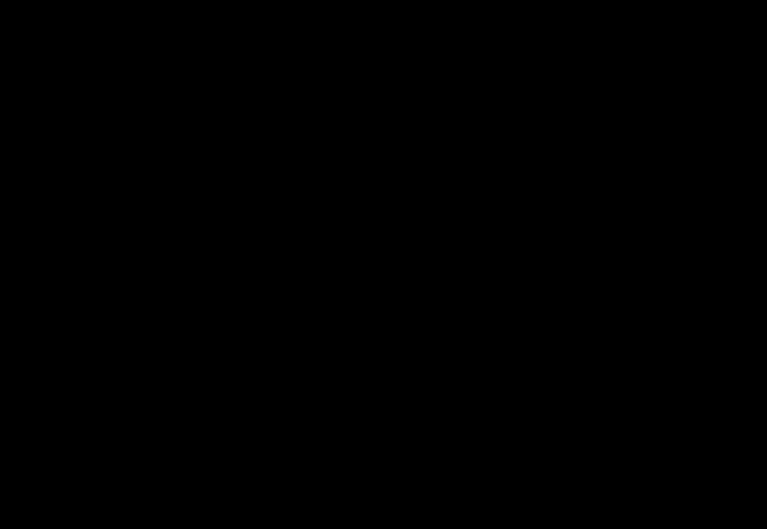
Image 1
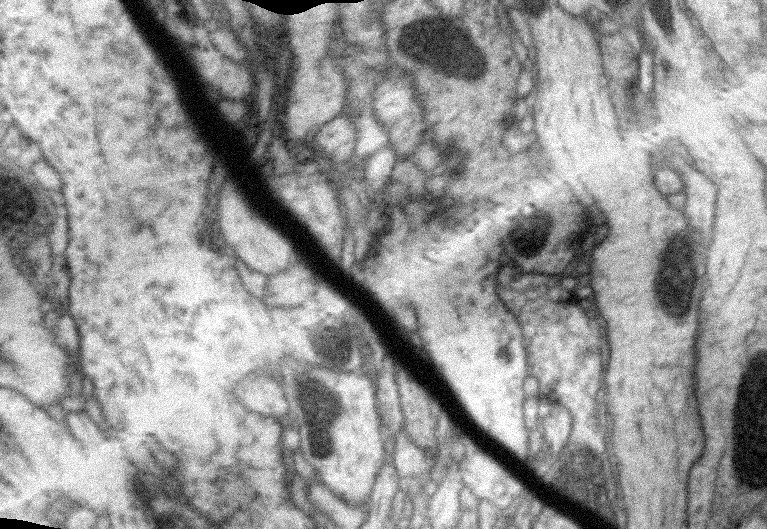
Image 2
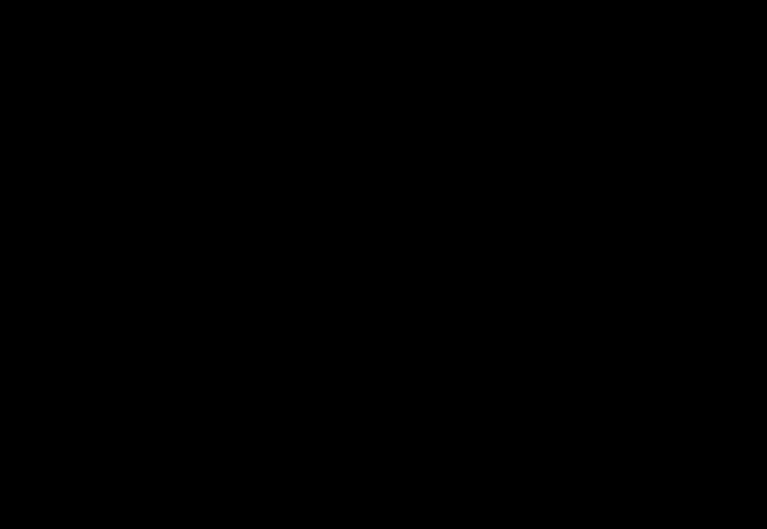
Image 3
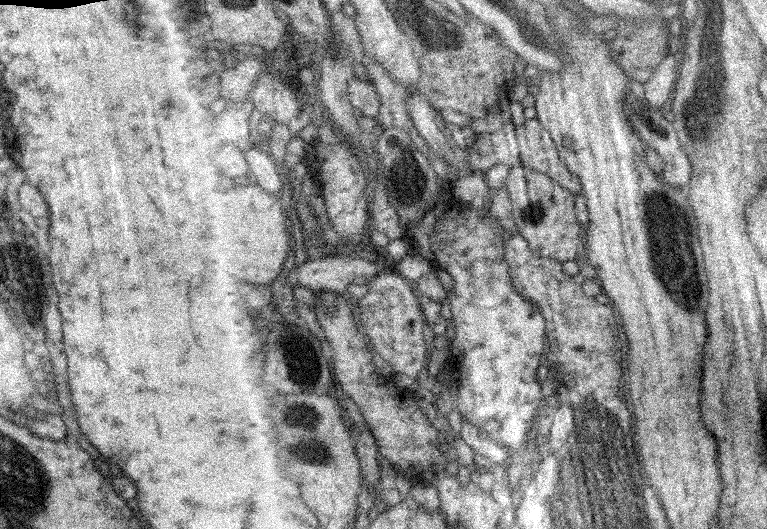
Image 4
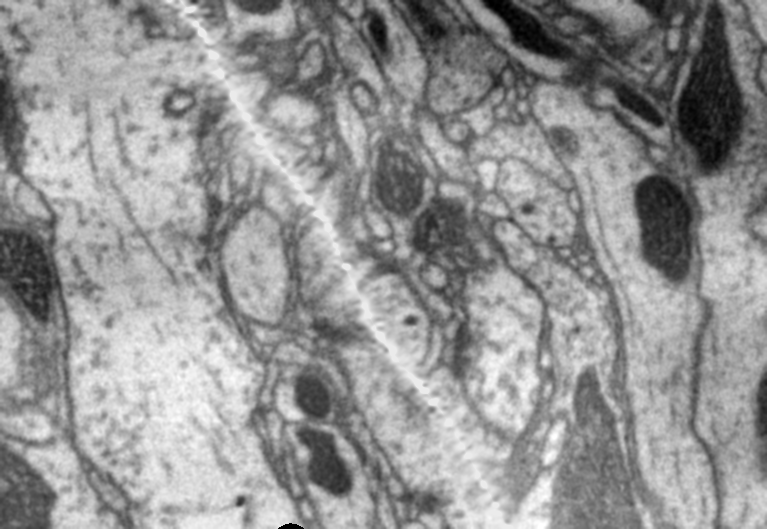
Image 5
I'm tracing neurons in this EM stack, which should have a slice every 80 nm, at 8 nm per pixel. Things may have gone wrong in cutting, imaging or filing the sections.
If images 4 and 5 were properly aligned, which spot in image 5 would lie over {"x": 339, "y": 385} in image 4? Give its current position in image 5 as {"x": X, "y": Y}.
{"x": 348, "y": 407}

